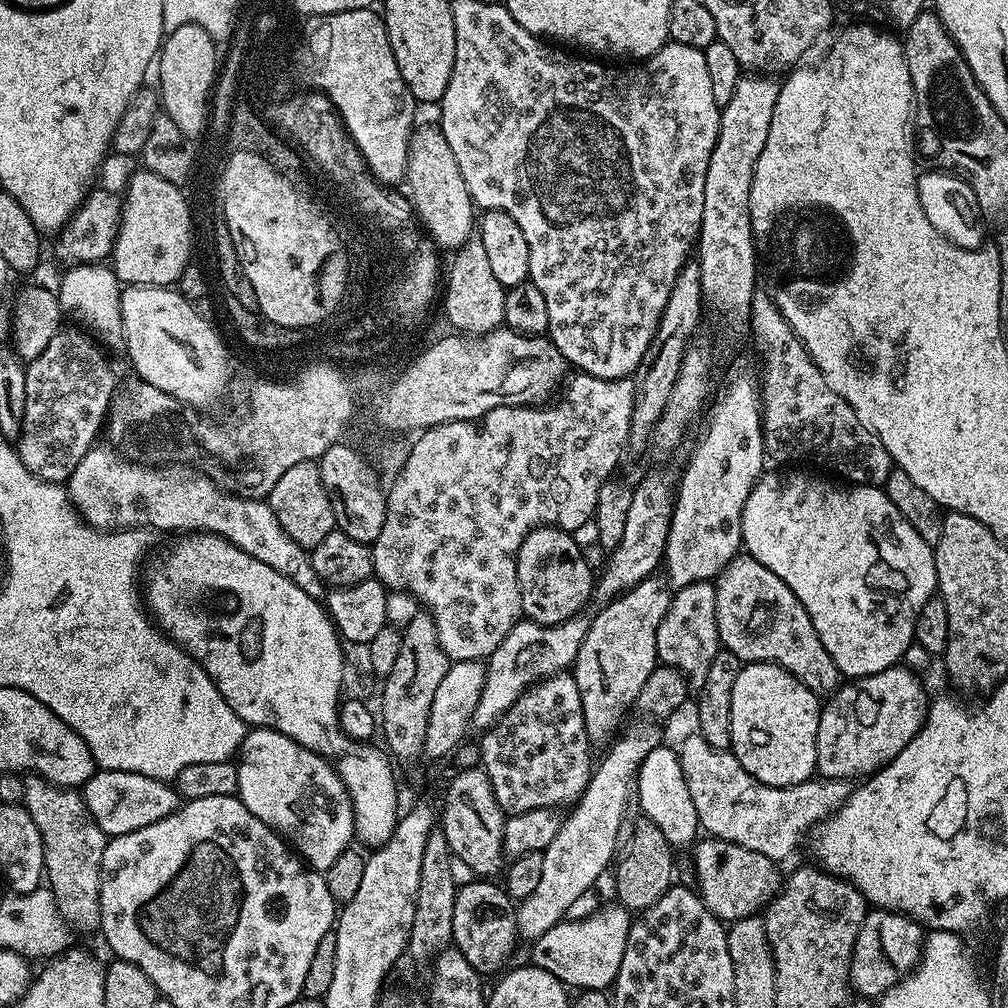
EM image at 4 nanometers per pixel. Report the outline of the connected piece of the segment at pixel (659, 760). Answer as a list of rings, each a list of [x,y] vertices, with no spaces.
[[[661,746],[650,750],[642,762],[640,771],[634,781],[634,796],[640,799],[643,815],[658,830],[662,830],[666,842],[673,849],[680,850],[683,844],[691,845],[697,839],[700,819],[694,810],[694,798],[690,798],[690,786],[686,786],[686,778],[682,774],[680,758],[675,747]]]

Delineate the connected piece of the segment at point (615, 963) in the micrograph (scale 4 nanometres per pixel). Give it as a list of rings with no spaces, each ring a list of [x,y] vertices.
[[[612,902],[610,906],[601,905],[597,911],[585,919],[560,921],[531,943],[529,963],[535,968],[542,968],[554,974],[565,987],[574,990],[609,989],[616,981],[618,967],[621,965],[622,955],[625,954],[631,921],[629,909],[618,902]]]

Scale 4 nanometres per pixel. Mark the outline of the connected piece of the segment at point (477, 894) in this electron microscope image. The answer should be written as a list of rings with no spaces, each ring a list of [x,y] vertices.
[[[472,878],[469,881],[469,884],[461,883],[456,890],[452,944],[478,973],[499,973],[505,967],[503,964],[507,962],[512,947],[518,944],[514,901],[499,883],[491,879]]]

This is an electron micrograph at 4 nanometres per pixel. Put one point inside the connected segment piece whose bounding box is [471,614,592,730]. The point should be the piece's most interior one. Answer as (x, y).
(531, 652)

